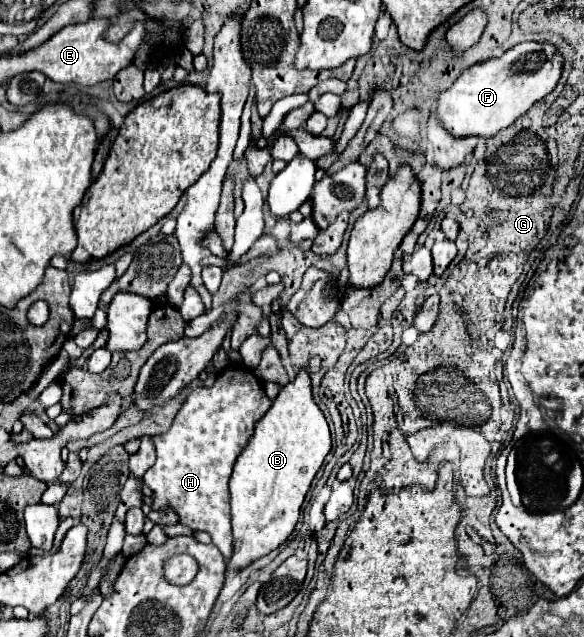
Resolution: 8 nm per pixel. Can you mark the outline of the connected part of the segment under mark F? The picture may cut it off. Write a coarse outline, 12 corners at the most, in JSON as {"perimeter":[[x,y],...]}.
{"perimeter":[[520,43],[466,69],[434,107],[456,139],[494,137],[558,83]]}

